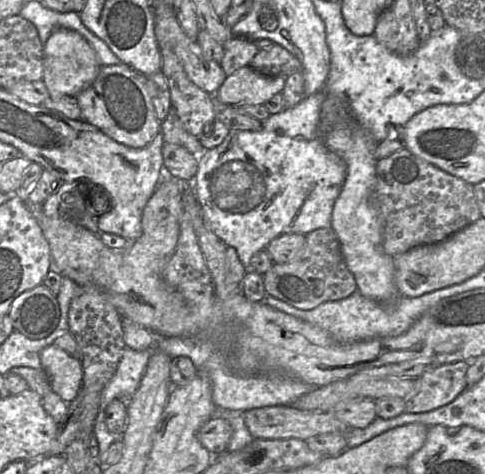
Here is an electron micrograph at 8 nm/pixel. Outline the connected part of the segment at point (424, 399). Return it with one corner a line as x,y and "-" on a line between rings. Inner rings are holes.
469,361
436,365
415,379
413,390
404,398
405,411
424,413
452,402
466,388

